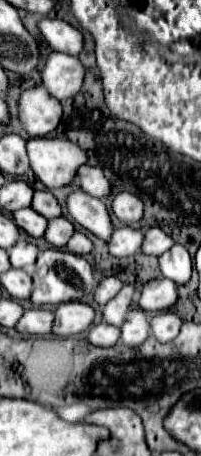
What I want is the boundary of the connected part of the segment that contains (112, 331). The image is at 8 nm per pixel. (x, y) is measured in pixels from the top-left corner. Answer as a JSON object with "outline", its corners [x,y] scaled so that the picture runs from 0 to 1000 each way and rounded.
{"outline":[[[532,706],[463,711],[443,724],[443,750],[463,759],[512,759],[512,763],[572,759],[592,750],[592,737],[602,737],[602,724],[572,715],[542,715]]]}

